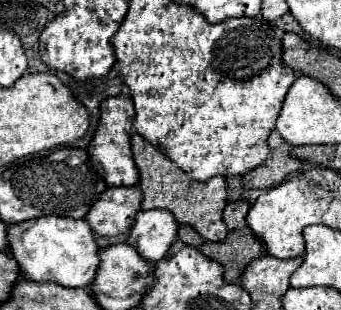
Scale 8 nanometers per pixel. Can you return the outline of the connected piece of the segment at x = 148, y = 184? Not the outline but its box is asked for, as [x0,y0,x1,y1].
[131,133,227,241]

